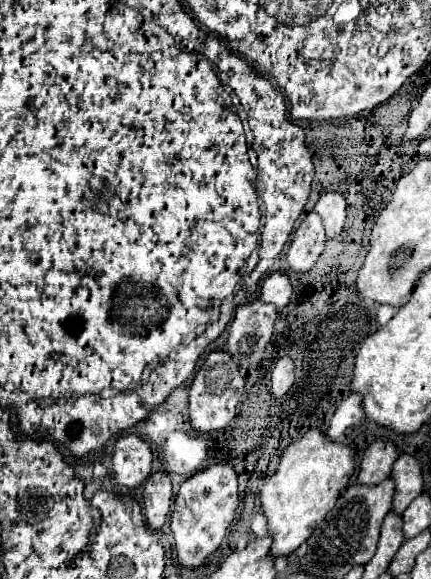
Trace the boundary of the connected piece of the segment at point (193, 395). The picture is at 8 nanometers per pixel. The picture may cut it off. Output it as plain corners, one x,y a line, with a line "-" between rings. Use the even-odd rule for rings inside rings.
210,351
190,387
190,421
200,433
224,429
236,415
236,405
244,393
246,379
226,351

